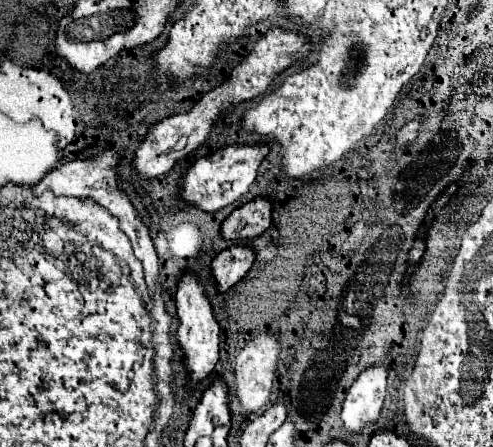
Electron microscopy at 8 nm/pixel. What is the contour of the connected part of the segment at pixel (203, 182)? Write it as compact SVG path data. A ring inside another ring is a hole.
M266 143L258 145L228 145L224 149L218 149L216 153L198 159L184 177L184 187L180 189L180 197L186 199L190 205L200 207L202 211L214 213L230 203L234 203L240 195L248 191L248 187L254 183L260 163L270 153L270 147ZM208 161L214 161L210 165ZM224 183L228 183L228 189L224 189Z

